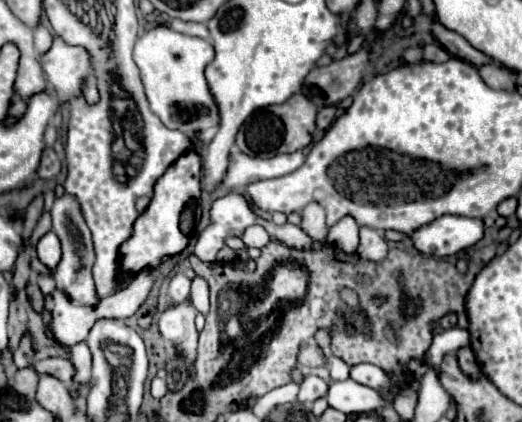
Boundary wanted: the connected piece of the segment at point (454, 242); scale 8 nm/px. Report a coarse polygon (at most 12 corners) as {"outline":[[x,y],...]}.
{"outline":[[442,215],[410,233],[426,255],[446,257],[484,235],[482,219]]}

